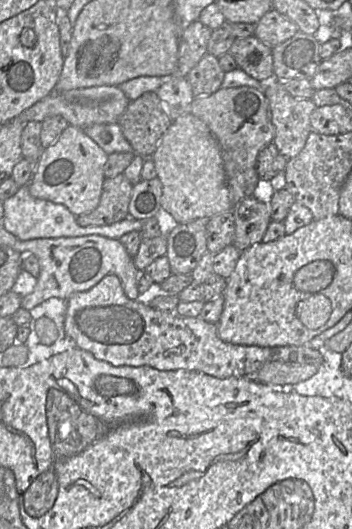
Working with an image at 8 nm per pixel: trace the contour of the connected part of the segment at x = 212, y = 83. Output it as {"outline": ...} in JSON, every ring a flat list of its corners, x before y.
{"outline":[[206,53,186,76,194,95,209,95,221,88,225,72,220,66,219,58]]}

